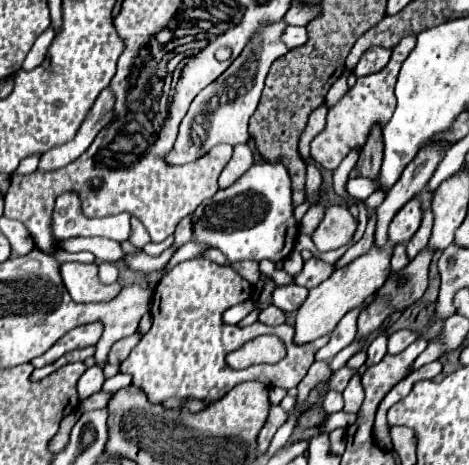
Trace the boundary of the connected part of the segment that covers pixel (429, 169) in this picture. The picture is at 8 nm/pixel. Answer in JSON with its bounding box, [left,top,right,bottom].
[376,141,450,247]

